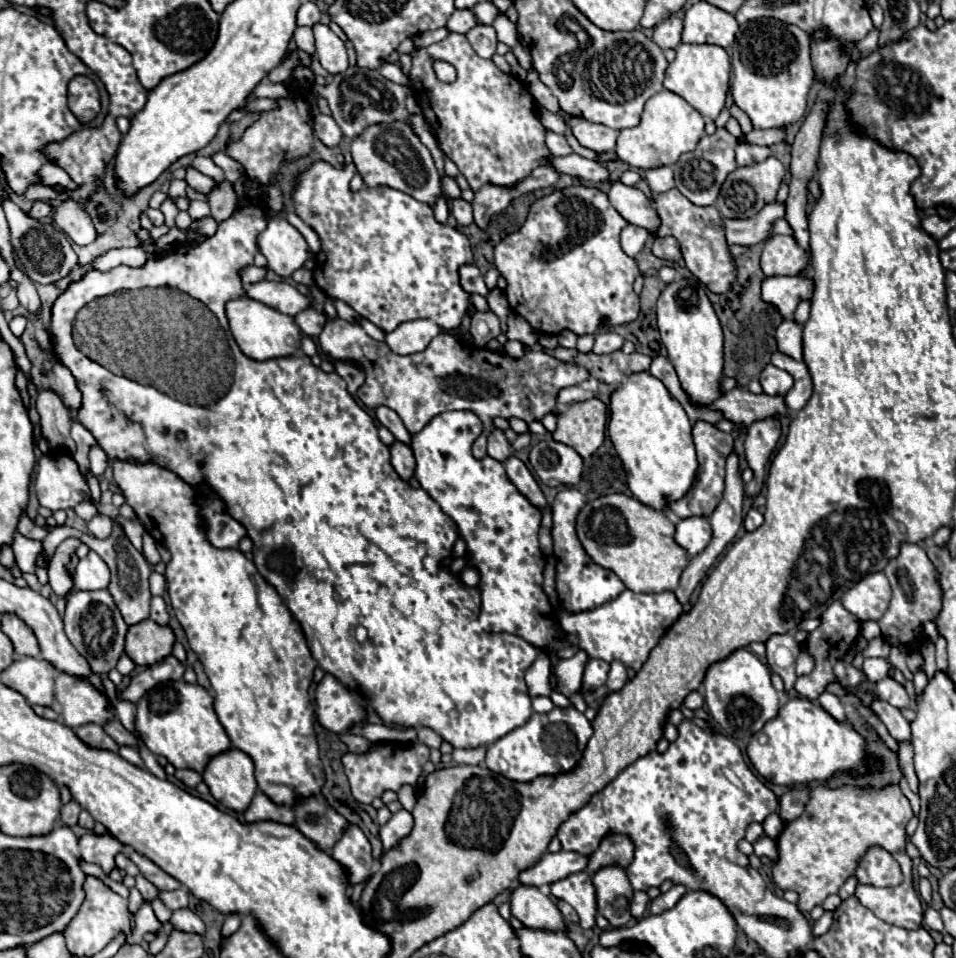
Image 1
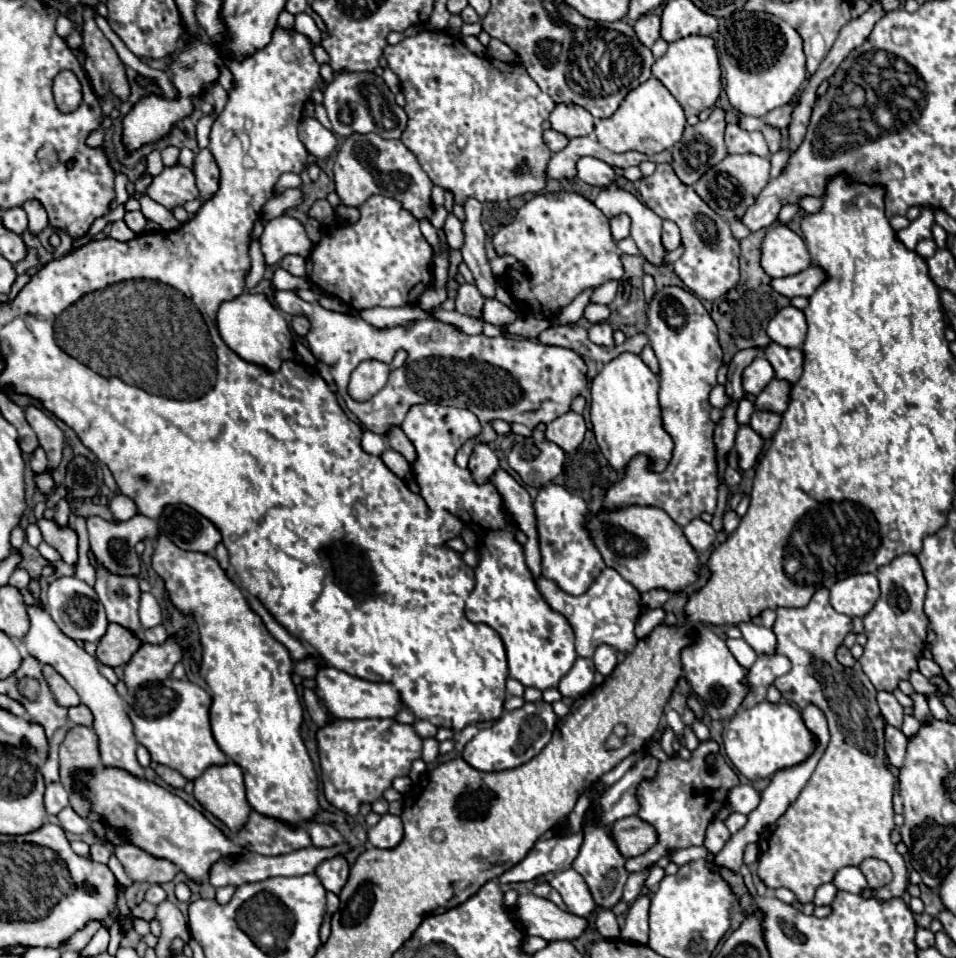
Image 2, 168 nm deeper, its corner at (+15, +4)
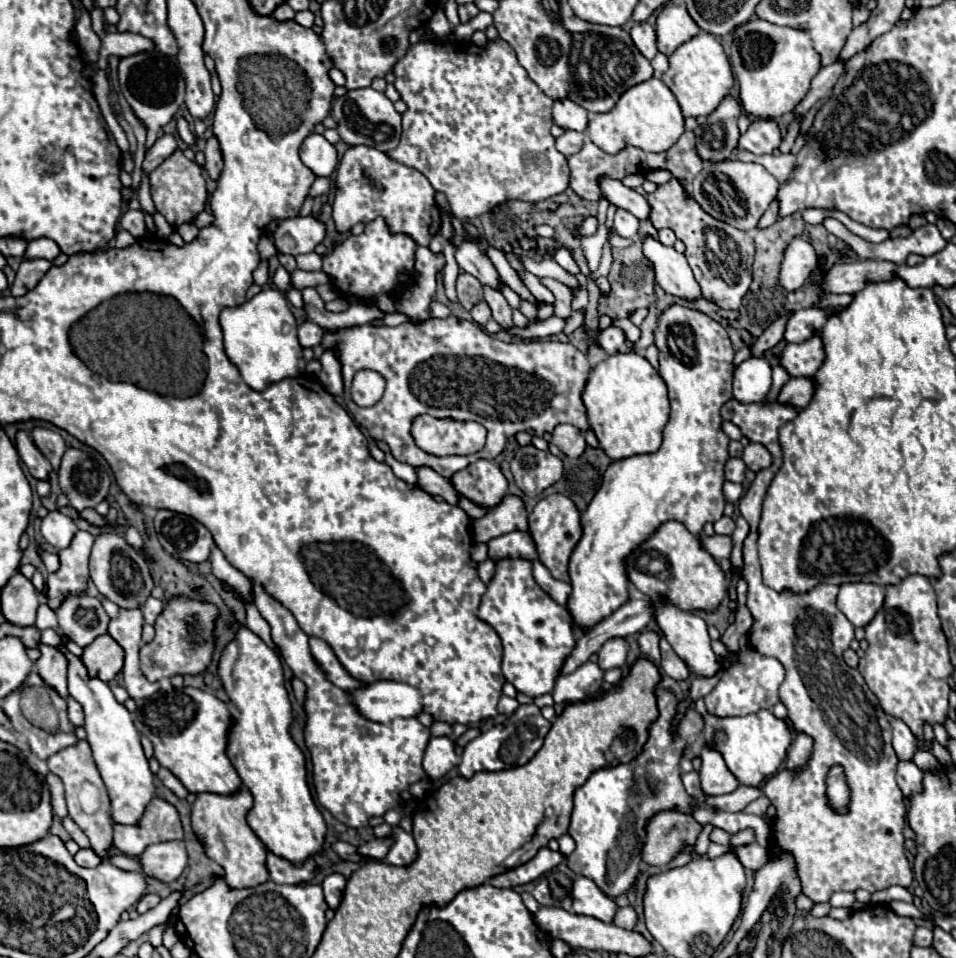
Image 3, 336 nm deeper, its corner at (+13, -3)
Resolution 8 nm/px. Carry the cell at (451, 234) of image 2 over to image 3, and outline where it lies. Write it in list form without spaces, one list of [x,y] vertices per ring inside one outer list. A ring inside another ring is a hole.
[[[462,240],[456,244],[456,262],[462,272],[472,274],[482,284],[498,288],[500,276],[498,276],[496,268],[492,266],[492,262],[486,256],[482,256],[482,252],[478,250],[478,246],[474,242]]]

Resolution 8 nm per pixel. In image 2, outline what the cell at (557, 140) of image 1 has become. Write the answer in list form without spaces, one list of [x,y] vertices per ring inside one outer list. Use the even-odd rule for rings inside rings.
[[[548,129],[548,131],[544,131],[544,141],[548,143],[548,147],[550,147],[550,151],[552,153],[556,153],[556,151],[562,151],[566,145],[568,145],[568,137],[564,137],[562,133],[556,133],[554,129]]]

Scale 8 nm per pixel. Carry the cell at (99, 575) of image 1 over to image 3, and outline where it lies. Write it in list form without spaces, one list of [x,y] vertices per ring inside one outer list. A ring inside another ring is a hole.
[[[50,512],[44,520],[42,520],[42,536],[44,540],[54,546],[56,550],[64,550],[70,546],[74,534],[78,532],[76,524],[72,522],[72,518],[64,516],[62,512]]]

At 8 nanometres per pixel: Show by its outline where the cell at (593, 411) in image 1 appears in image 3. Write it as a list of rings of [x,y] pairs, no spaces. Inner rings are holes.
[[[558,424],[552,432],[552,442],[568,458],[578,458],[586,448],[586,440],[584,440],[582,430],[572,424]]]

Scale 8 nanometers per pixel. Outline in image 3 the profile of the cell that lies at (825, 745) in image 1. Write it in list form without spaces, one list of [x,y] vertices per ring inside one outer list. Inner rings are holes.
[[[762,710],[750,716],[734,716],[734,718],[718,718],[712,714],[704,716],[704,736],[706,744],[722,752],[726,766],[736,776],[736,780],[744,786],[760,786],[762,780],[774,776],[784,760],[786,752],[792,744],[792,730],[786,720],[776,718],[770,710]]]

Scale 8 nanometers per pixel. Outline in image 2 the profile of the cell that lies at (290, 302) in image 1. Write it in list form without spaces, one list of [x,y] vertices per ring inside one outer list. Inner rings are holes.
[[[276,291],[274,303],[284,313],[308,317],[308,321],[312,323],[310,337],[306,337],[310,351],[314,353],[314,357],[318,361],[324,361],[330,367],[330,373],[338,385],[338,395],[344,399],[346,407],[362,421],[362,425],[368,431],[374,431],[378,435],[388,435],[392,427],[402,425],[408,409],[418,403],[438,403],[438,405],[452,405],[452,407],[470,409],[480,419],[482,433],[478,437],[474,437],[472,441],[464,443],[460,447],[460,451],[456,453],[456,465],[462,469],[468,465],[468,457],[476,445],[492,443],[498,437],[496,431],[492,429],[494,419],[504,419],[508,423],[522,423],[530,429],[534,429],[538,423],[548,425],[556,417],[568,413],[572,399],[578,397],[580,393],[584,393],[584,389],[588,387],[588,377],[586,377],[588,367],[582,361],[582,357],[572,349],[564,349],[564,347],[556,347],[556,345],[540,345],[538,341],[532,341],[532,339],[512,339],[506,335],[500,335],[500,337],[486,337],[482,333],[480,335],[466,335],[458,327],[454,327],[450,323],[434,321],[434,319],[416,321],[416,325],[408,325],[408,327],[396,325],[396,329],[372,329],[372,325],[368,325],[360,317],[328,311],[318,303],[306,303],[294,291]],[[398,349],[404,349],[408,353],[408,359],[402,367],[390,371],[390,379],[384,385],[384,389],[380,389],[372,399],[368,399],[364,403],[354,401],[348,395],[346,387],[348,387],[350,373],[360,365],[360,361],[376,359],[382,363],[390,363]]]

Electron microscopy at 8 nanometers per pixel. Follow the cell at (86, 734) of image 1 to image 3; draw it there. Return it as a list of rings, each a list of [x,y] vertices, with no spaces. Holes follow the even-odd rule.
[[[78,740],[76,744],[56,752],[48,760],[48,768],[52,774],[60,776],[66,788],[66,802],[68,802],[68,814],[70,818],[82,828],[82,832],[90,838],[90,844],[94,852],[102,852],[102,856],[108,858],[108,848],[112,846],[112,820],[110,820],[110,800],[106,794],[106,788],[102,784],[102,778],[98,774],[98,768],[94,764],[90,744],[86,740]]]

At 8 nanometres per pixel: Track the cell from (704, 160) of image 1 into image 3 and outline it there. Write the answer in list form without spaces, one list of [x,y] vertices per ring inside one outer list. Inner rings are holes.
[[[726,96],[720,106],[708,116],[708,122],[694,130],[696,152],[700,160],[722,162],[724,158],[732,156],[732,150],[740,138],[736,126],[740,112],[740,104],[732,96]]]

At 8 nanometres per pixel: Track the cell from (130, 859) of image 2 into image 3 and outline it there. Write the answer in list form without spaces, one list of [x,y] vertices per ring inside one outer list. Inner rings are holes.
[[[182,840],[152,844],[138,856],[138,862],[144,876],[170,884],[180,878],[188,864],[186,846]]]

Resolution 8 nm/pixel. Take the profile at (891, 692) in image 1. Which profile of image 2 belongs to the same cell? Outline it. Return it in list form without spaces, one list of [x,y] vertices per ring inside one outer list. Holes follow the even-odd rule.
[[[880,691],[878,693],[878,705],[880,705],[882,715],[886,717],[886,723],[900,729],[902,721],[904,721],[904,707],[896,701],[896,697],[892,693]]]

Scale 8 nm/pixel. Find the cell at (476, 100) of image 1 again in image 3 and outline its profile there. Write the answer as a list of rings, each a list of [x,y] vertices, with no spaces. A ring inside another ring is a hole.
[[[460,40],[418,42],[394,64],[392,72],[396,76],[394,86],[408,110],[402,114],[402,140],[388,154],[420,170],[434,190],[446,196],[458,220],[482,216],[508,200],[534,204],[568,188],[566,158],[554,148],[554,136],[550,134],[554,102],[528,78],[504,40],[488,42],[484,48]]]

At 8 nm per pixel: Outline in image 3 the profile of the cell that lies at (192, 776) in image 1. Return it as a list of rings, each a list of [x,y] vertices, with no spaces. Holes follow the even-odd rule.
[[[160,768],[156,776],[158,776],[158,780],[160,780],[168,790],[172,790],[178,798],[186,798],[186,796],[188,796],[188,790],[182,786],[182,782],[180,782],[180,780],[170,772],[170,770]]]

